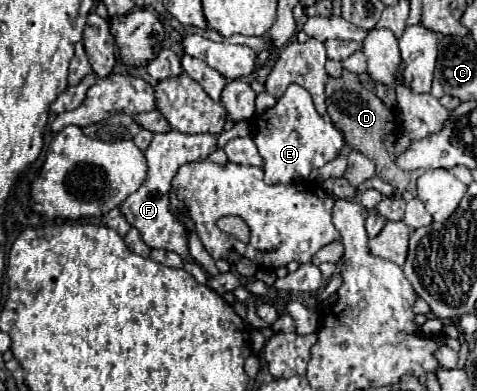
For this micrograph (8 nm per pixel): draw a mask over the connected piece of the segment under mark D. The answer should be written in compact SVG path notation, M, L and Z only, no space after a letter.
M343 71L341 77L337 77L337 79L329 77L329 81L327 81L327 113L333 121L333 125L343 133L347 147L369 157L377 167L379 179L393 185L395 187L393 197L401 199L403 191L413 187L413 175L411 175L411 171L399 169L395 165L395 157L391 157L383 145L383 137L387 137L387 133L397 133L393 111L387 109L385 103L375 93L371 93L369 89L365 89L359 83L357 73Z

